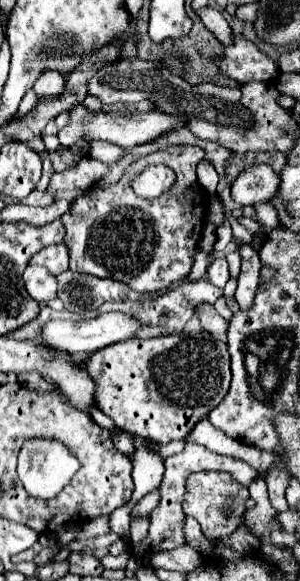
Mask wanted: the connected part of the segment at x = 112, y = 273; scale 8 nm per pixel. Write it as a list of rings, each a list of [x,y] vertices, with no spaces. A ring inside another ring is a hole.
[[[167,146],[133,162],[117,184],[95,188],[95,192],[91,190],[85,196],[75,198],[69,212],[61,216],[67,230],[65,244],[71,256],[69,268],[97,278],[119,280],[139,294],[161,290],[171,282],[185,278],[193,268],[209,212],[211,196],[199,186],[195,174],[195,166],[203,156],[205,150],[199,146]],[[151,164],[169,166],[177,178],[159,198],[137,198],[129,184]]]

